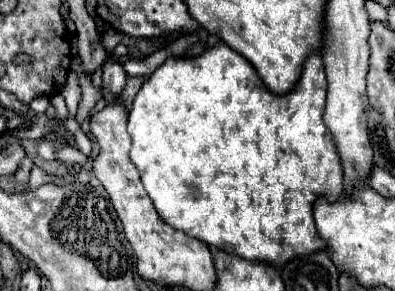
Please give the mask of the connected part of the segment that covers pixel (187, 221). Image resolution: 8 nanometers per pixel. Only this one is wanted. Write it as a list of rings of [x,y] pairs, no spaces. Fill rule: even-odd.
[[[216,42],[212,48],[206,48],[200,56],[196,58],[166,58],[162,66],[154,70],[154,74],[142,84],[140,92],[134,98],[134,104],[130,108],[128,116],[128,132],[132,136],[132,148],[130,148],[130,160],[138,168],[142,184],[152,198],[158,214],[174,228],[188,232],[190,236],[206,242],[208,246],[222,248],[230,254],[242,256],[246,260],[258,260],[258,262],[270,262],[274,266],[282,266],[288,258],[298,256],[298,254],[308,254],[316,250],[324,250],[324,242],[320,240],[314,218],[312,218],[312,204],[320,196],[340,196],[344,192],[344,170],[342,170],[342,160],[336,148],[336,142],[332,134],[328,132],[322,114],[324,114],[324,104],[326,104],[326,74],[324,74],[324,64],[322,56],[318,52],[310,54],[304,62],[304,70],[296,86],[288,94],[274,94],[266,88],[266,84],[260,80],[256,74],[254,66],[228,48],[224,42]]]

